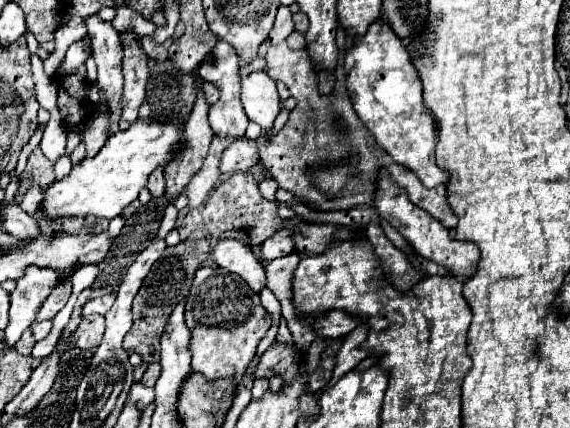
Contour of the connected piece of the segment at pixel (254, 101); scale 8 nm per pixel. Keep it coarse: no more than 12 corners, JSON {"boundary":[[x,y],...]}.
{"boundary":[[265,71],[241,81],[247,117],[271,135],[281,99]]}

